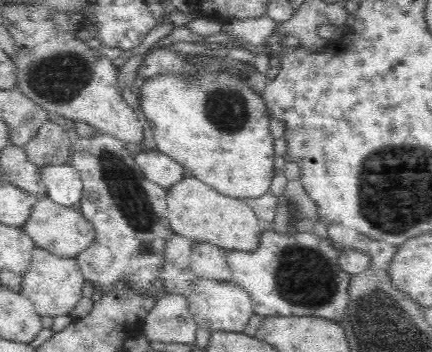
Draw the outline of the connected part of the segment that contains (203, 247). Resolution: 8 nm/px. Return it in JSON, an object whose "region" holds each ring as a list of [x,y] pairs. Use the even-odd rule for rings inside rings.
{"region":[[[198,242],[190,255],[190,269],[199,278],[229,280],[231,268],[226,253],[227,250],[211,243]]]}

